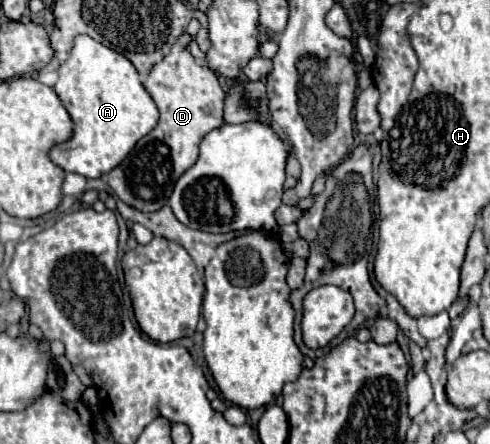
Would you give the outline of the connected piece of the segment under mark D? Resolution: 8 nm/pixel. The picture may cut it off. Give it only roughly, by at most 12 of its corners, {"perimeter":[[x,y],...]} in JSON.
{"perimeter":[[185,33],[143,77],[159,123],[109,173],[143,213],[167,205],[223,125],[225,91]]}

